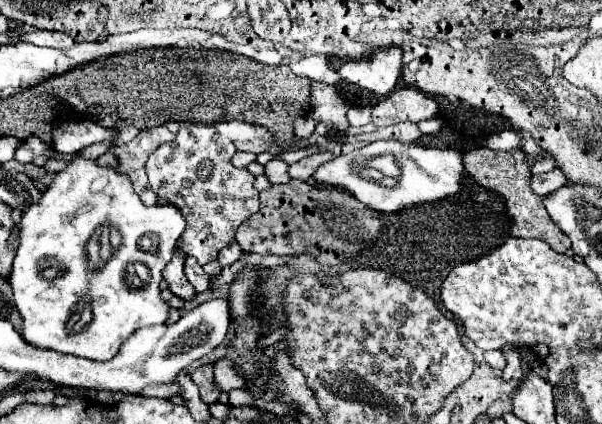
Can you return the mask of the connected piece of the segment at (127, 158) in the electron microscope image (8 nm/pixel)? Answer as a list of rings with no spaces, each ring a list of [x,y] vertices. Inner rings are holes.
[[[165,125],[149,127],[149,129],[143,129],[133,141],[123,145],[113,145],[105,155],[97,159],[97,163],[103,167],[115,167],[117,171],[129,175],[139,199],[145,205],[155,205],[157,197],[149,187],[145,161],[157,147],[161,147],[163,143],[169,143],[171,139],[175,139],[175,133],[171,133]]]

